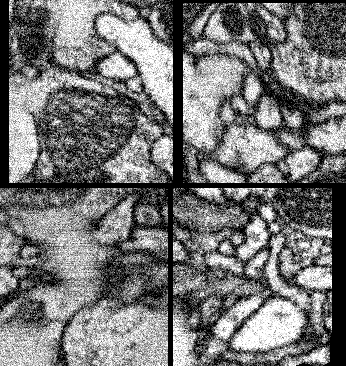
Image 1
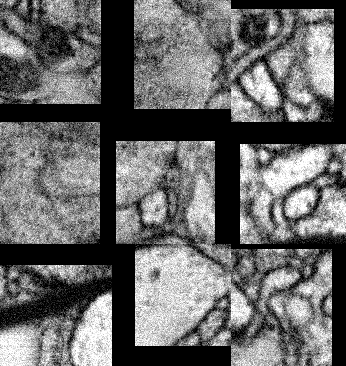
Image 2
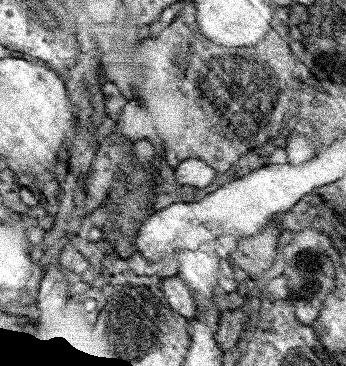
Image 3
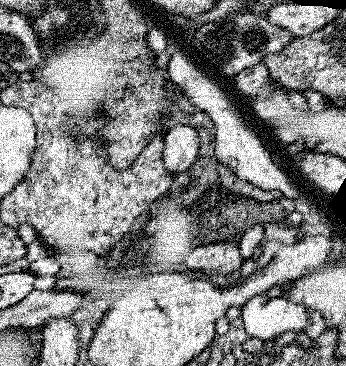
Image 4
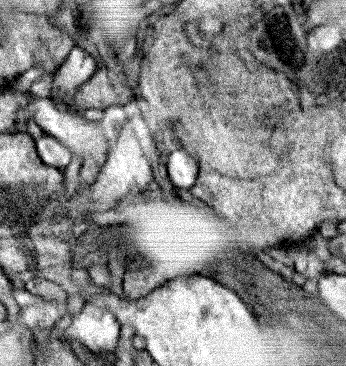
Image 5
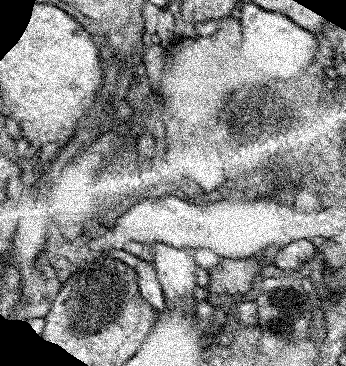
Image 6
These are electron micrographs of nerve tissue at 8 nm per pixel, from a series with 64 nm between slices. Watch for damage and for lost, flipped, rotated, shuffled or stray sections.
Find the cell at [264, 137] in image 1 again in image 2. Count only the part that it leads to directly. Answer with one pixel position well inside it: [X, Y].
[298, 167]

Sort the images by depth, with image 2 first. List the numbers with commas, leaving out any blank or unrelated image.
2, 5, 4, 6, 3, 1

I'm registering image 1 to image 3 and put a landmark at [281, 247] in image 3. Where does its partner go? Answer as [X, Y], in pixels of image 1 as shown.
[228, 50]

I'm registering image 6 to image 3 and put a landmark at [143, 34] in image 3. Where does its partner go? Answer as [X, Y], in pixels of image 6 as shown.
[186, 33]

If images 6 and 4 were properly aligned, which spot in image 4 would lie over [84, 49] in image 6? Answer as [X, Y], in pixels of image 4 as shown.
[119, 312]

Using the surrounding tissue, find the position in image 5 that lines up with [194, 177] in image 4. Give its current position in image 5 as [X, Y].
[171, 194]

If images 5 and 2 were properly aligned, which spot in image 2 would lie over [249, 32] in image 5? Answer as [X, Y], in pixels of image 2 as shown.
[81, 43]

